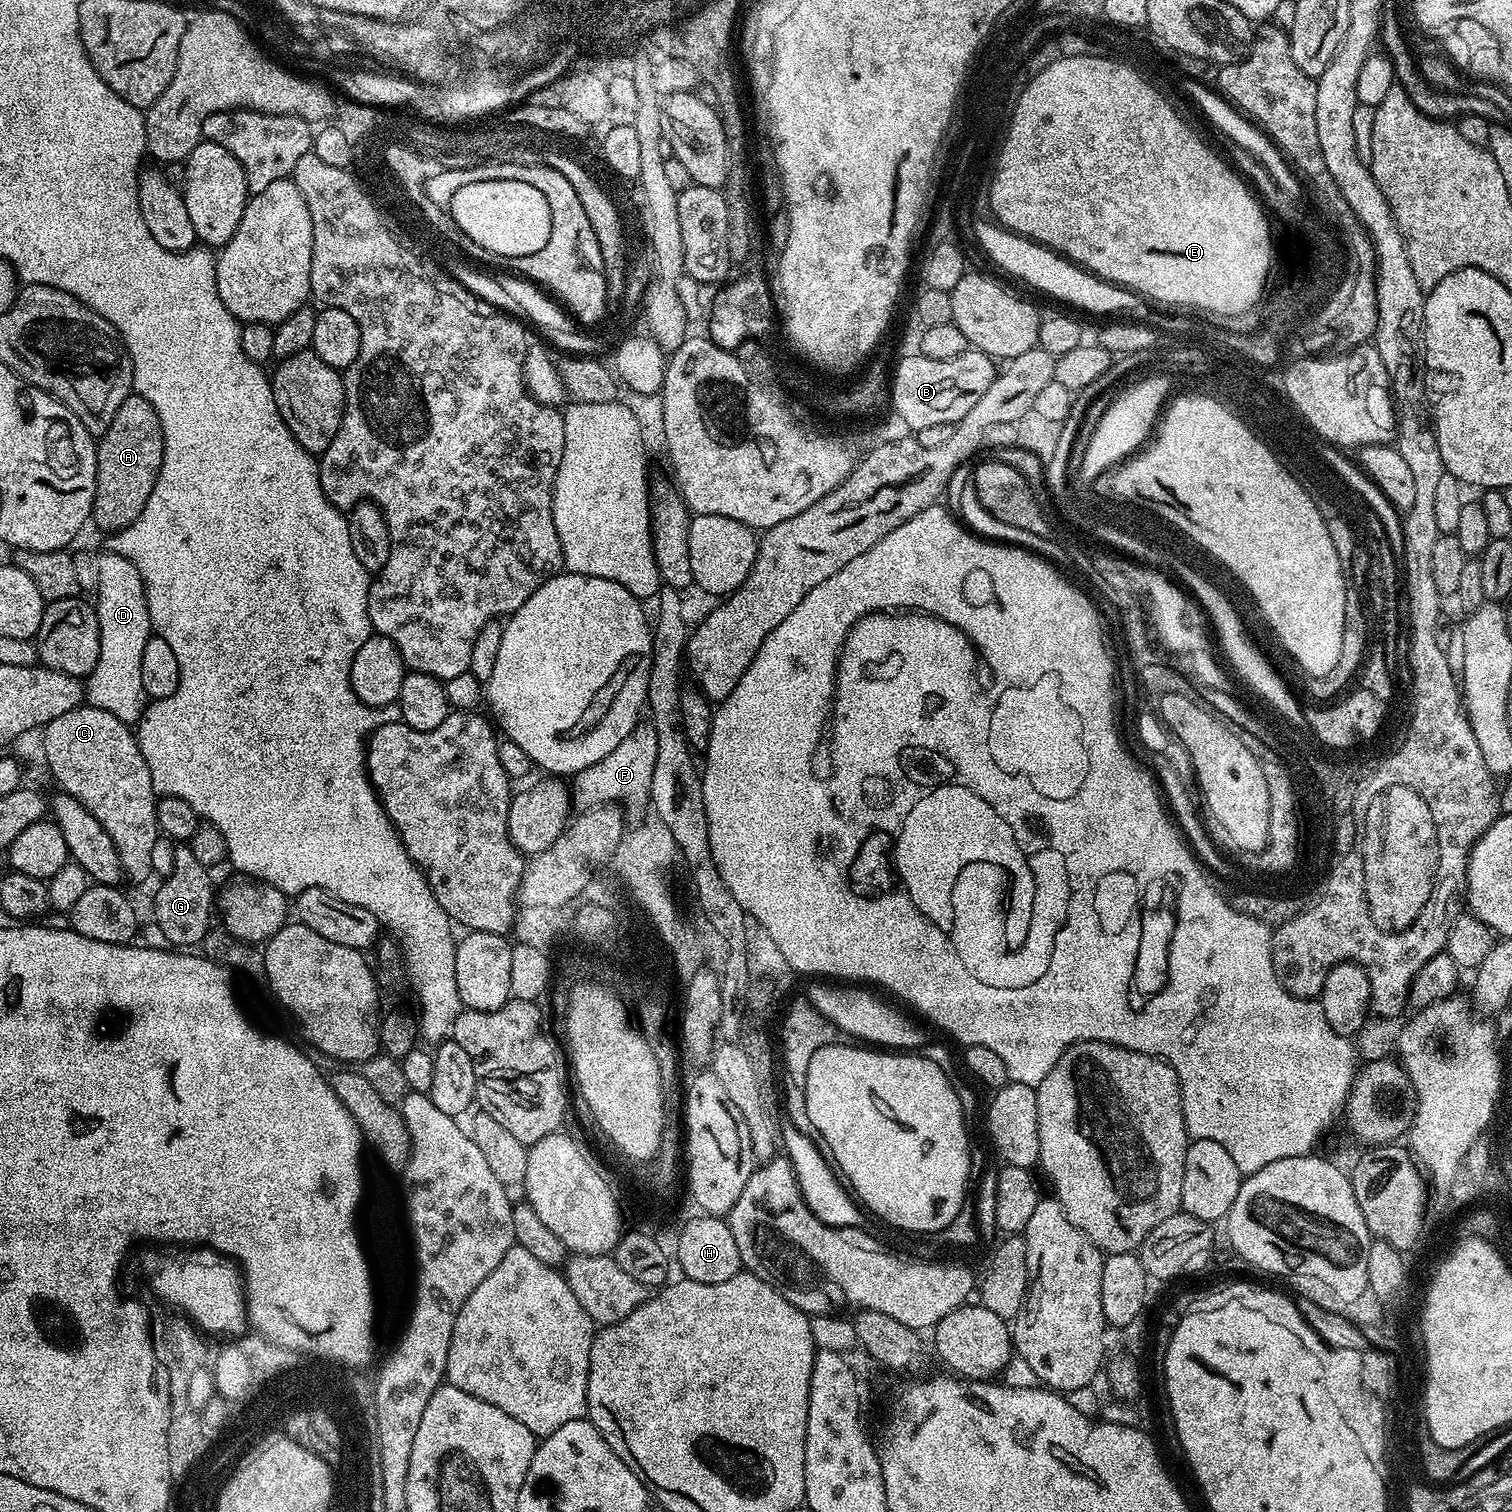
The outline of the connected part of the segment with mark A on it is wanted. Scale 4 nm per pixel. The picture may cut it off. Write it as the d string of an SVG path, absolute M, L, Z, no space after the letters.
M128 395L122 406L118 406L114 422L110 422L108 429L98 437L91 523L96 523L104 534L115 534L130 526L134 518L142 514L142 506L146 506L146 498L150 498L150 490L154 490L154 482L158 482L163 453L162 430L158 414L154 414L154 406L150 406L146 398Z

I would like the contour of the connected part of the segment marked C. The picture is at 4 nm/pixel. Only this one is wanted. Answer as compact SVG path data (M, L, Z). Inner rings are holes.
M81 706L70 710L70 714L62 714L62 718L54 718L42 729L44 735L44 760L52 771L59 787L70 793L98 822L104 824L106 834L116 847L120 859L120 870L125 877L132 880L144 880L153 875L150 866L150 854L158 835L156 827L157 795L150 778L150 766L146 766L146 758L142 758L140 747L136 741L136 733L129 725L121 722L120 717L102 710L99 706Z

